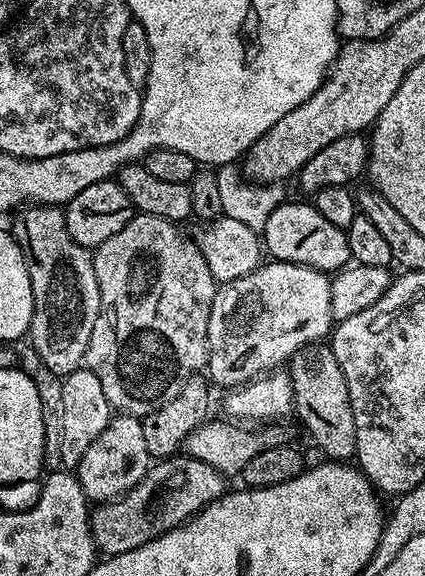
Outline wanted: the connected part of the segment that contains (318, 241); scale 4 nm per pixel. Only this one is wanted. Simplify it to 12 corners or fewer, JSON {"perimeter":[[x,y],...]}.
{"perimeter":[[285,202],[261,233],[271,260],[334,274],[352,263],[344,229],[314,203]]}

